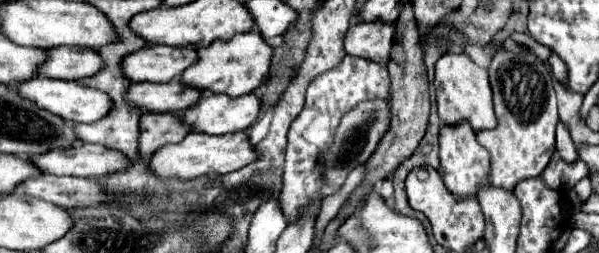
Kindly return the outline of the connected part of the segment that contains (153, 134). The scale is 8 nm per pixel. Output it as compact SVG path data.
M143 114L139 118L139 156L151 156L155 148L161 148L163 144L177 144L187 136L189 128L183 128L179 120L175 120L177 114Z

